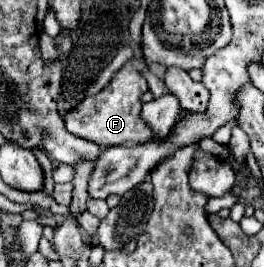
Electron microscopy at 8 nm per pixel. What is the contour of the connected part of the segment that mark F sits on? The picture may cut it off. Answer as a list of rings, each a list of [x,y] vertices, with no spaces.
[[[133,60],[125,62],[123,68],[115,72],[111,82],[95,96],[87,96],[75,110],[67,112],[63,116],[65,128],[79,138],[91,140],[99,144],[101,148],[109,146],[129,146],[129,144],[139,144],[147,142],[151,138],[149,128],[141,122],[141,96],[147,92],[147,80],[143,74],[133,66]]]

